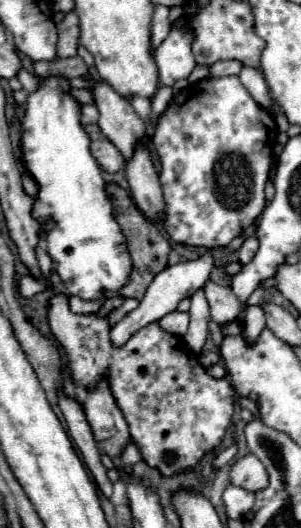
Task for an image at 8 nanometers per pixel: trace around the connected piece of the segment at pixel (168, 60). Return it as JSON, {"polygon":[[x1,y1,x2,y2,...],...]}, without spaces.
{"polygon":[[177,20,165,42,155,50,155,64,163,86,173,86,177,80,185,80,193,72,195,58,191,52,191,38,185,20]]}

